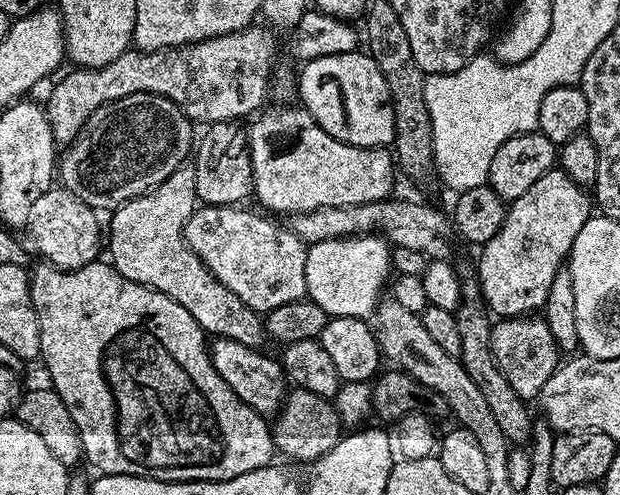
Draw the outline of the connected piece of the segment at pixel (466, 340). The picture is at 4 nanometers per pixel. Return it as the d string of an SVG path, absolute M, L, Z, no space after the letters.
M473 274L461 276L462 302L458 305L456 312L458 316L458 328L460 329L460 345L462 346L461 360L468 377L476 381L480 393L488 400L492 414L496 422L500 424L504 437L512 445L526 445L530 441L530 431L534 428L535 420L530 419L530 411L527 400L521 399L512 385L508 385L508 379L499 369L498 363L494 360L494 354L490 351L490 328L492 326L491 316L488 308L479 292L478 280Z

